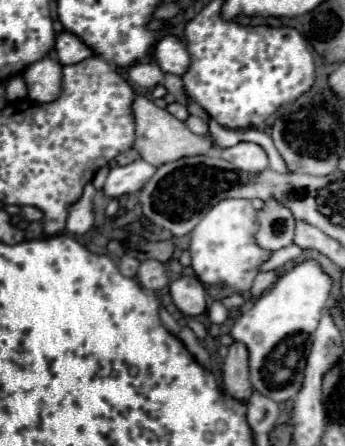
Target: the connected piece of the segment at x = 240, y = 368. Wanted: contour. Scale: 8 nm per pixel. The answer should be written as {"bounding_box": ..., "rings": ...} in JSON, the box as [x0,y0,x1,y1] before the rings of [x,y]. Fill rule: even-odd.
{"bounding_box":[222,342,252,404],"rings":[[[234,342],[228,348],[228,356],[224,360],[222,366],[222,380],[224,380],[224,392],[246,404],[252,396],[252,384],[248,380],[248,350],[244,348],[244,344]]]}

